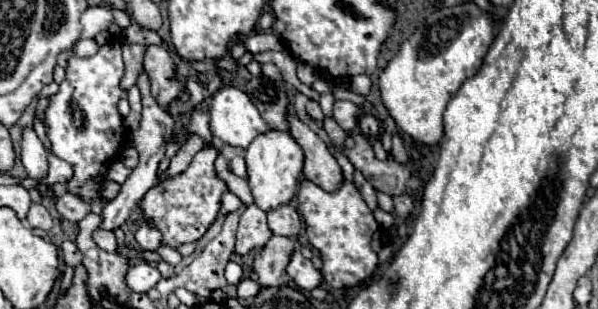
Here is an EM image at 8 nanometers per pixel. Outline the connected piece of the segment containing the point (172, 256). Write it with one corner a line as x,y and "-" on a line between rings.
163,245
158,249
157,253
162,257
162,259
172,265
177,265
182,260
182,255
175,249

